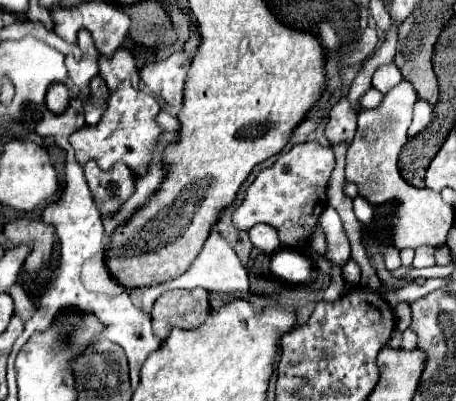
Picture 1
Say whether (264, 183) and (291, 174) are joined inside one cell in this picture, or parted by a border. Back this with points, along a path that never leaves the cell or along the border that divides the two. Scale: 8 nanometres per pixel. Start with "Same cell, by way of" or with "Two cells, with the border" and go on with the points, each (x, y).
Same cell, by way of (275, 189)

